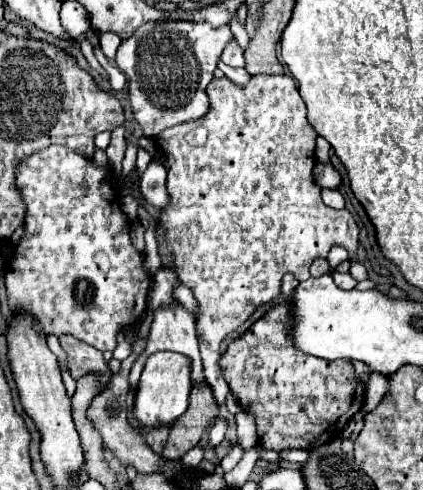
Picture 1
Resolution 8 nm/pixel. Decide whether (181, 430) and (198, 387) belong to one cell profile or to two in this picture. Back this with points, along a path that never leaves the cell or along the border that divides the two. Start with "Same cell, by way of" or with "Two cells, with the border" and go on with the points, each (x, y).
Same cell, by way of (179, 428), (189, 414)

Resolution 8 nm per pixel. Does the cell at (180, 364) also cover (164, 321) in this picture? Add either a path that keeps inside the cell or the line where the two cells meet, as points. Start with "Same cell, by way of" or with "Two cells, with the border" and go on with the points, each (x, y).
Two cells, with the border (142, 374), (147, 358), (155, 354), (156, 351), (167, 349), (186, 354), (191, 358), (191, 378), (193, 381)

